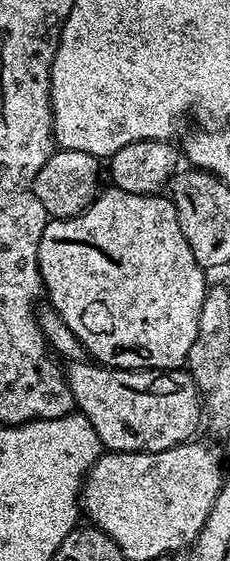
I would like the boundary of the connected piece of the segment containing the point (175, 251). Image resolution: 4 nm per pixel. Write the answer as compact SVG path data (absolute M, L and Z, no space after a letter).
M113 186L107 187L107 189L107 192L106 189L99 191L98 196L79 216L69 216L66 220L51 219L47 223L44 234L40 238L40 246L38 247L38 265L40 266L40 274L42 275L42 287L45 295L48 297L48 303L57 310L60 318L64 318L64 322L68 322L68 330L72 330L72 334L76 334L76 338L80 338L80 342L86 348L87 353L97 363L105 364L108 368L141 368L143 370L152 368L161 368L163 370L167 368L182 368L188 358L188 350L192 350L192 342L196 342L196 322L200 318L200 306L204 306L204 294L208 287L208 281L206 281L207 273L198 265L196 258L192 258L192 246L188 246L188 238L184 238L184 230L180 230L176 206L169 195L145 196L144 194L128 194L128 190L120 190Z

